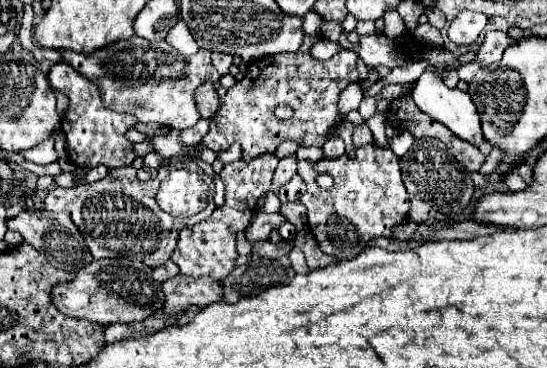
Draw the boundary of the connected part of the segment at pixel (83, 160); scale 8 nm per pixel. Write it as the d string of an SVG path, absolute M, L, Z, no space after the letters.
M55 63L49 71L49 83L53 89L69 97L69 107L61 121L61 131L67 137L67 155L77 167L85 165L87 169L93 169L105 165L109 169L119 169L129 167L135 161L137 155L133 143L125 139L125 133L137 123L135 115L107 109L99 97L97 85L69 67L69 63Z

